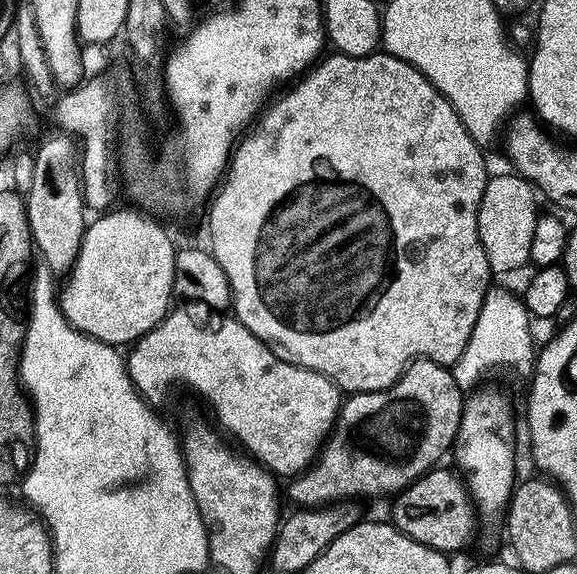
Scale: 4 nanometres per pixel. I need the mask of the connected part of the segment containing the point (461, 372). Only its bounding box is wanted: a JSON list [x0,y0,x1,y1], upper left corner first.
[452,287,537,391]

